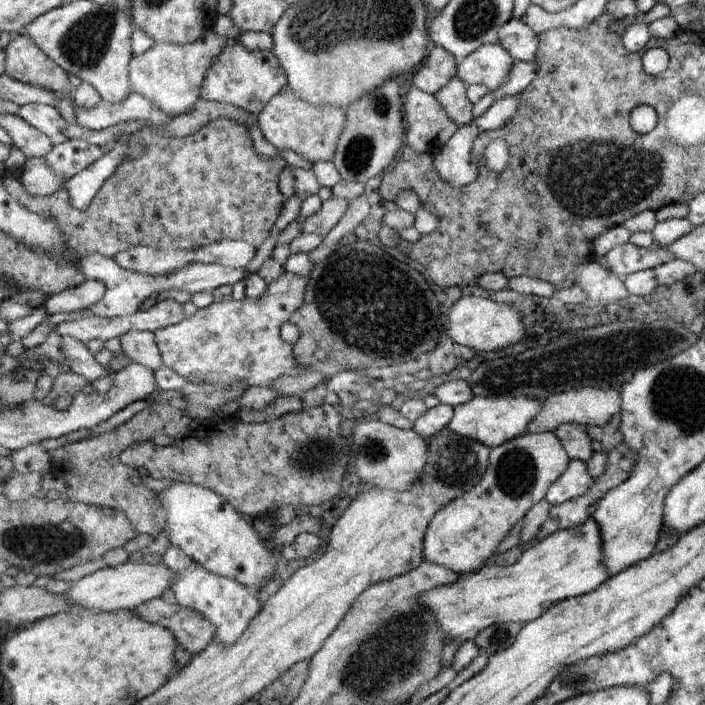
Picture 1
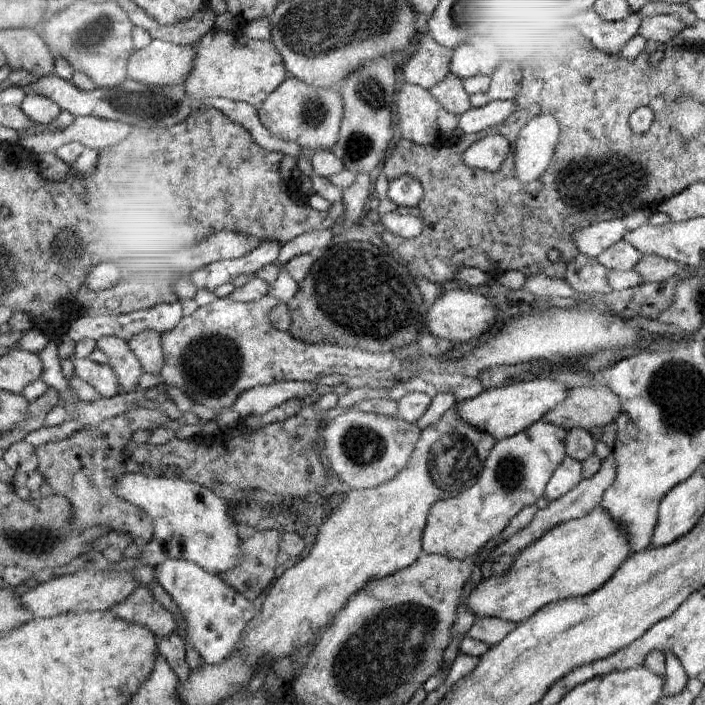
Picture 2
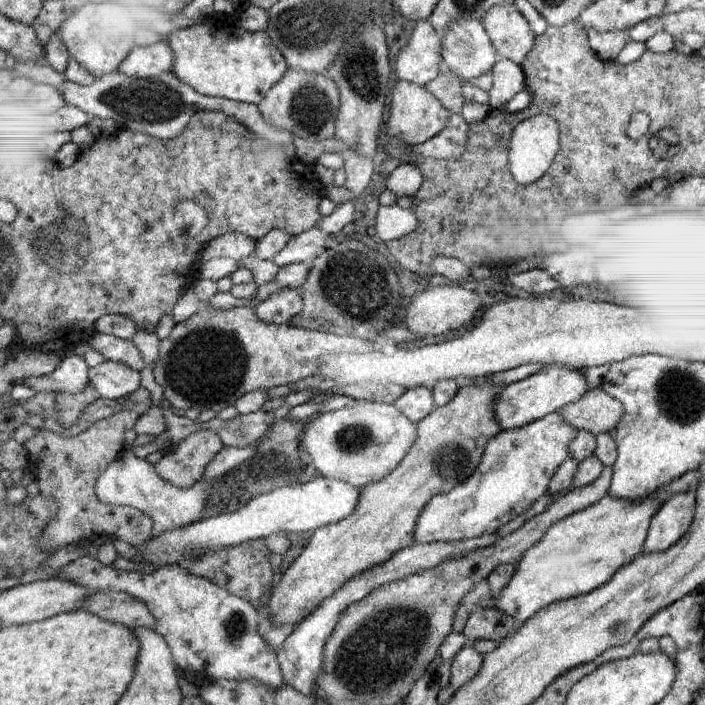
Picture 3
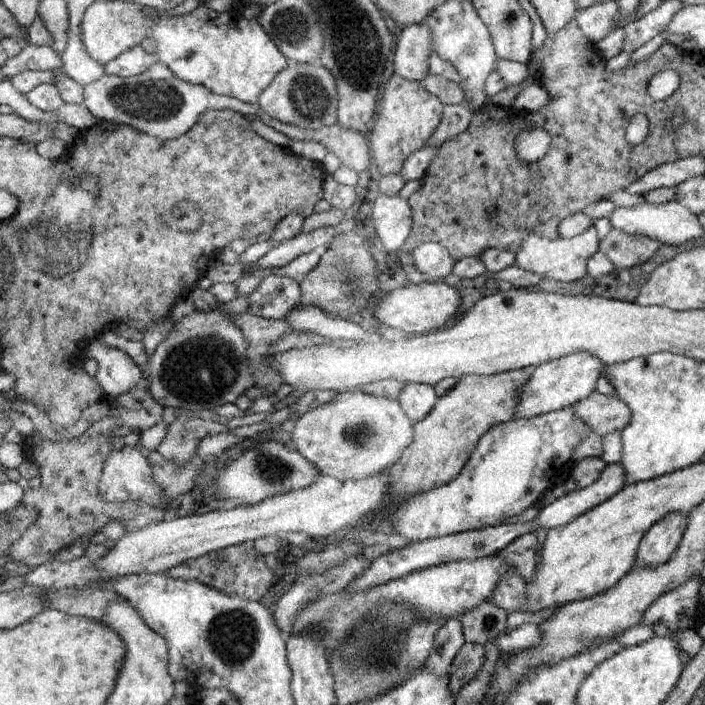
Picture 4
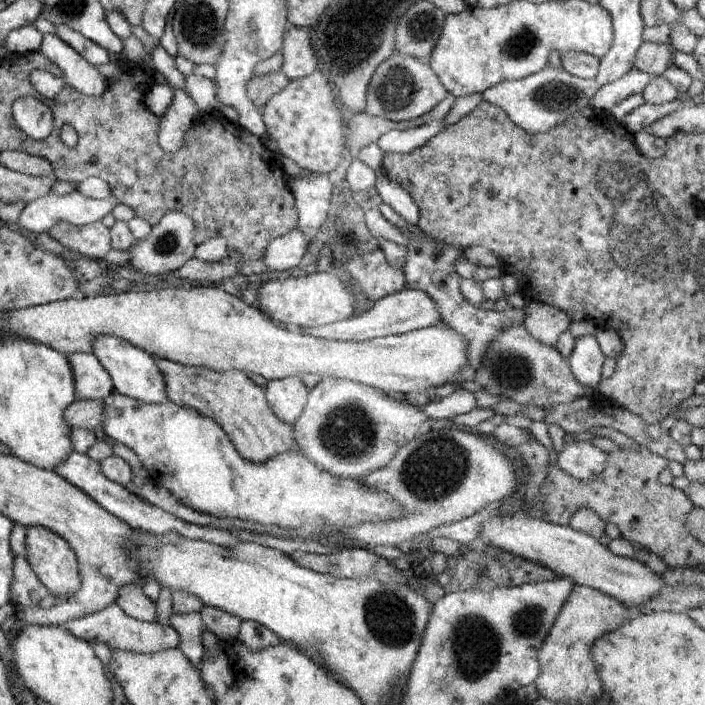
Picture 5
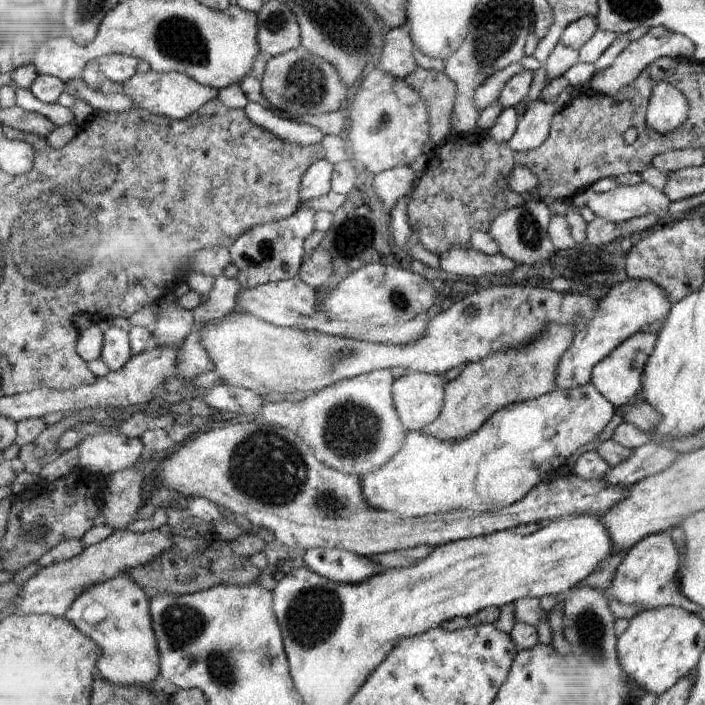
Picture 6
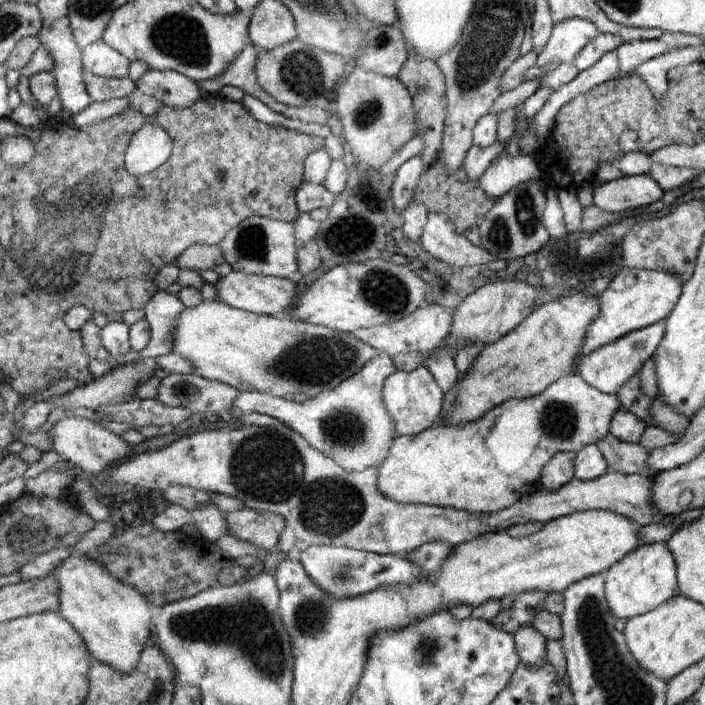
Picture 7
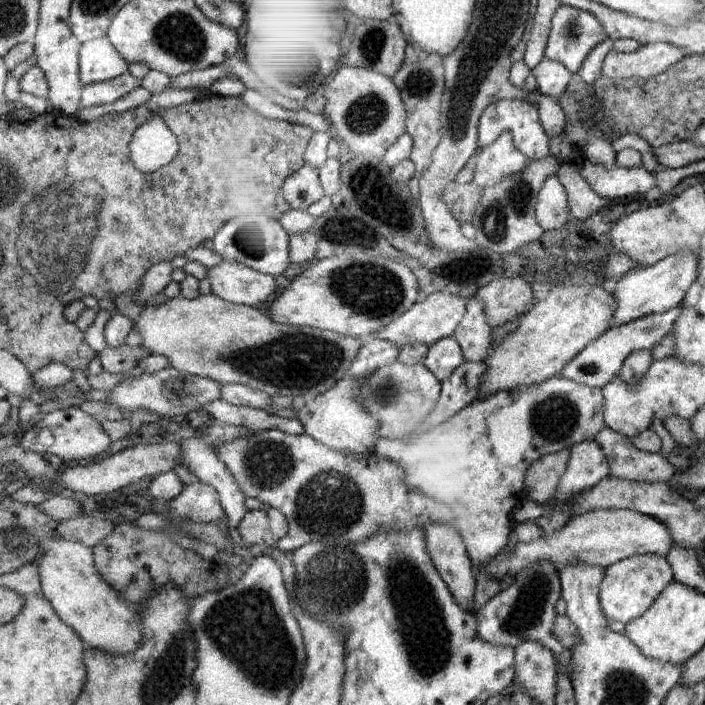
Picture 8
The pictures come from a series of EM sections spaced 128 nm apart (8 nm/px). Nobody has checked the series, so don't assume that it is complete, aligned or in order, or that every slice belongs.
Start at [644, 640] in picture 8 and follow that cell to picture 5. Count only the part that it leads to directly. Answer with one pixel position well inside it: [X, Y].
[56, 666]

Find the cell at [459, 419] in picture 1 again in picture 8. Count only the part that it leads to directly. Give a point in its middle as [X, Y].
[657, 289]

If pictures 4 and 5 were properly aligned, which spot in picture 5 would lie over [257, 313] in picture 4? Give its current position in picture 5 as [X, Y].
[447, 313]

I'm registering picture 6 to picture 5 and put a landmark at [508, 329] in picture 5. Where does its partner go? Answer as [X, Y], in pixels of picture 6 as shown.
[196, 329]

